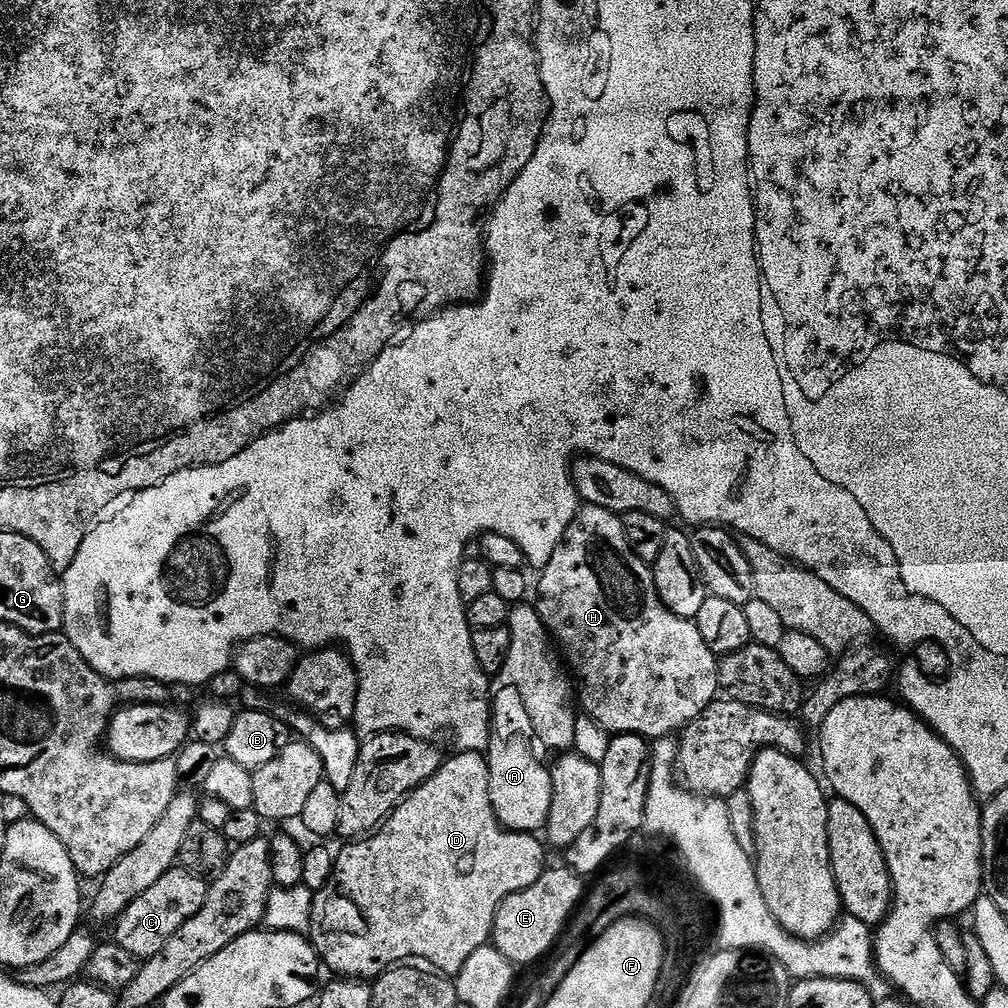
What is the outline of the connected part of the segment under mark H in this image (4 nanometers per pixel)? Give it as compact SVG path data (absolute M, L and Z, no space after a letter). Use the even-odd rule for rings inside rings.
M584 504L579 508L566 530L566 534L560 539L558 550L554 550L550 562L542 569L539 576L540 585L537 588L535 585L534 588L534 607L539 612L544 625L548 628L553 641L562 649L571 675L578 681L578 704L583 715L588 716L594 722L598 722L598 726L602 726L610 734L629 732L655 742L671 737L673 734L691 726L700 717L702 710L706 710L711 704L716 703L718 693L721 691L716 653L710 650L710 646L706 646L706 642L702 642L702 634L698 634L693 621L682 619L681 616L674 614L662 602L662 598L656 589L656 579L652 577L652 568L644 564L642 558L638 558L634 554L634 550L626 538L624 521L617 513L602 510L602 506L594 506L593 504Z

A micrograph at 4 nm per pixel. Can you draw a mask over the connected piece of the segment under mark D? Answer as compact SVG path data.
M457 751L456 756L449 755L444 761L444 765L438 770L438 774L434 774L434 778L427 780L422 786L418 786L415 790L402 801L397 808L394 809L391 816L380 825L378 831L375 833L374 839L376 839L376 844L364 844L368 842L348 842L343 846L344 849L339 849L336 852L336 874L329 887L324 888L321 892L315 893L312 902L312 926L310 929L310 943L316 950L316 955L319 956L321 965L325 969L328 968L332 971L331 975L336 978L351 978L354 980L363 980L365 982L375 981L377 976L383 974L383 972L388 971L389 968L395 968L397 966L403 965L411 956L417 956L420 960L429 960L429 965L434 966L435 971L449 977L454 978L462 970L462 966L466 966L466 958L470 958L470 954L474 954L474 950L485 947L491 941L492 938L492 927L494 926L494 918L496 917L496 911L498 906L507 896L514 894L518 890L526 890L526 886L534 886L534 882L538 882L538 878L546 870L546 863L544 864L544 848L545 845L539 844L536 841L537 837L535 835L526 832L510 832L500 825L500 819L496 816L496 811L492 805L491 790L490 790L490 770L488 769L488 757L484 752L462 752Z

